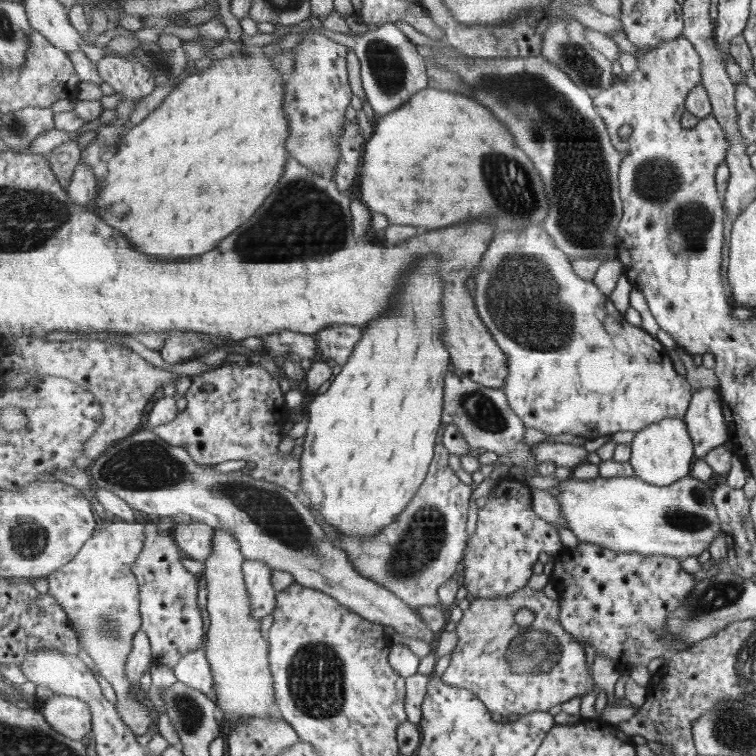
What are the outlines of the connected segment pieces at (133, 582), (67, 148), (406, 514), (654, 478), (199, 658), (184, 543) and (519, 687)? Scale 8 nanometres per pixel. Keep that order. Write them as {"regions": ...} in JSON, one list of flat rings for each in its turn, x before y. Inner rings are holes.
{"regions":[[[115,517,111,523,105,524,100,532,84,549,77,554,71,562,47,576,50,582,50,592,65,609,77,632,80,633,83,649,99,667,99,672,107,680,117,696,117,708,123,720,131,730,142,740,146,740,153,733,153,718,149,717,147,706,133,696,133,683,129,680,126,670,128,654,132,652,132,644,137,632,142,630,142,614,140,611,140,582,133,572,133,565,145,547,146,526,138,519,136,522,127,523]],[[66,141,45,155,54,167,54,173,59,177,61,186,67,190,71,184,77,165,82,163,82,151,77,141]],[[443,443,437,445,436,457,433,459,424,485,417,491,416,496,413,497,396,522,382,530,383,534,387,534,387,538,379,538,379,536,375,538,349,538,335,528,332,530,333,536,339,541,339,549,351,559,362,575,393,591,414,608,440,606,439,590,457,572,459,564,464,560,470,541,469,532,467,532,467,518,469,518,469,502,471,502,474,488,465,484,455,474,455,470,449,466,449,453,450,451]],[[665,418,635,434,632,440,630,464,635,476,653,486,671,486,691,475,696,447,689,434,687,422,681,418]],[[205,649,194,650,183,657,174,667,177,678,206,695,214,696,214,674]],[[205,523,180,524,171,531,180,551,191,559,207,561,216,549,216,529]],[[526,586,508,598,475,598,453,627,459,635,459,642,442,679,453,687,471,690,492,712,506,717,511,714,522,717,532,712,547,712,557,704,561,705,577,697,583,698,596,689,589,674,583,644,561,624,559,599,551,600,542,589,533,590],[519,608,527,608,536,615,532,625,519,626,512,622,512,615]]]}

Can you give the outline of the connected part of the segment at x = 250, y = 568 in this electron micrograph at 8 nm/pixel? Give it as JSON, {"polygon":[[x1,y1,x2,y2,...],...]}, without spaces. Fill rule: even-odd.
{"polygon":[[246,560,245,582,252,602,253,616,265,618,277,608,277,593,273,586,273,569,262,560]]}

